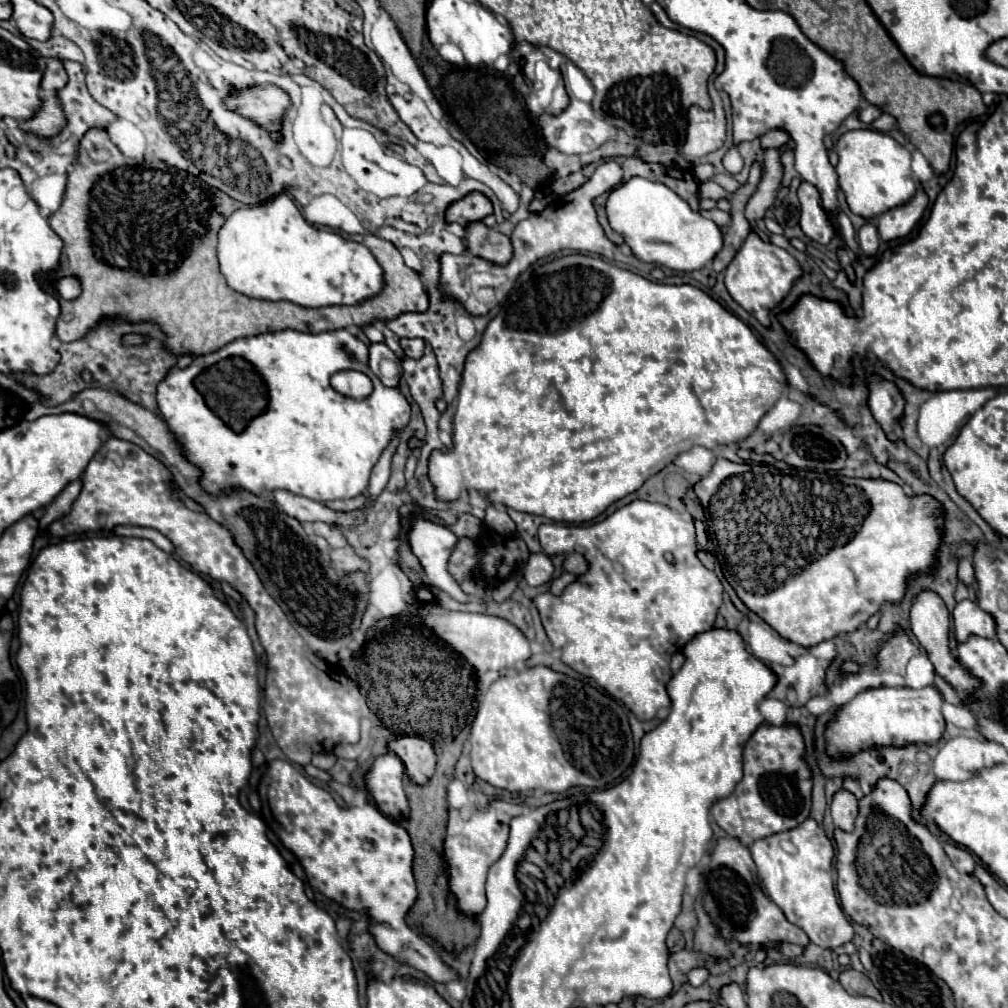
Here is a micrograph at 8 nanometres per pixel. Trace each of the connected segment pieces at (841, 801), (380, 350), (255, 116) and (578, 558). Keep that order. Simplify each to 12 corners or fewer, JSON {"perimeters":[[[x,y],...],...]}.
{"perimeters":[[[837,791],[831,817],[837,829],[853,831],[857,799]],[[385,343],[369,347],[369,367],[379,369],[379,361],[391,357]],[[267,85],[237,91],[227,105],[279,139],[289,107],[285,91]],[[571,553],[563,567],[569,573],[583,575],[589,563],[581,553]]]}

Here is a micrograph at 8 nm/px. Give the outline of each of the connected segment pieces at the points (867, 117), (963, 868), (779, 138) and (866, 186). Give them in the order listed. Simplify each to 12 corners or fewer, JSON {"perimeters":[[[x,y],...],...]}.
{"perimeters":[[[863,103],[857,111],[859,121],[873,123],[881,111],[871,103]],[[943,843],[957,871],[973,875],[971,853],[955,843]],[[771,129],[761,137],[761,147],[779,149],[789,135],[783,129]],[[875,129],[837,143],[839,187],[871,219],[907,203],[911,153]]]}

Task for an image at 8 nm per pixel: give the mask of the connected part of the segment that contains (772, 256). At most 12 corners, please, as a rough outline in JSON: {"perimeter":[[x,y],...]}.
{"perimeter":[[751,233],[723,275],[763,327],[801,279],[797,259]]}

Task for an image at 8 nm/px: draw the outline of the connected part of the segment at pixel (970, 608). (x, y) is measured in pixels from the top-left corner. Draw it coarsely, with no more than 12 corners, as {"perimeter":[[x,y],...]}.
{"perimeter":[[965,599],[953,609],[957,643],[993,639],[995,619]]}

